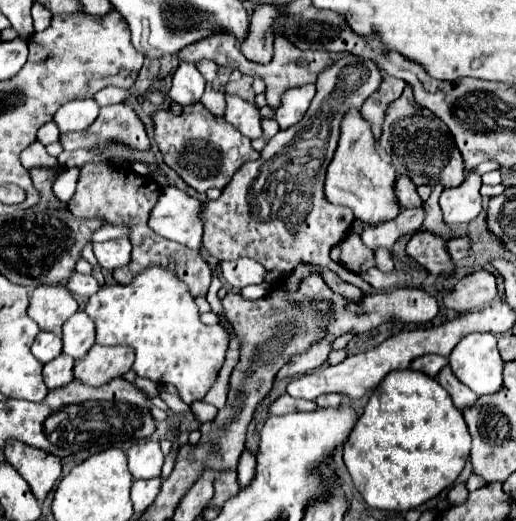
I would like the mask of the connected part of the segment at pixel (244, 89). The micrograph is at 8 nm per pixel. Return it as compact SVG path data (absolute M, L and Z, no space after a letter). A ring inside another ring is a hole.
M243 76L243 78L237 80L237 82L229 82L229 84L225 86L225 92L237 94L237 96L243 98L243 94L253 94L251 84L253 84L253 78L251 78L251 76Z

